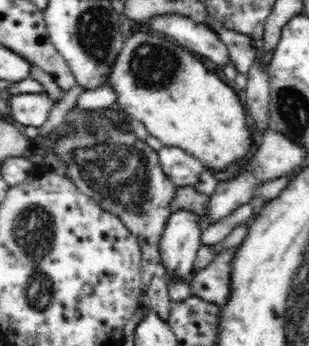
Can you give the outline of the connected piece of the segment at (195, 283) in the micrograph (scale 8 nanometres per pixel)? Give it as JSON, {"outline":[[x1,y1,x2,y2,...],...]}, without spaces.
{"outline":[[235,248,222,249,206,268,199,269,190,279,191,296,205,302,222,305,229,302,231,294,231,275]]}

